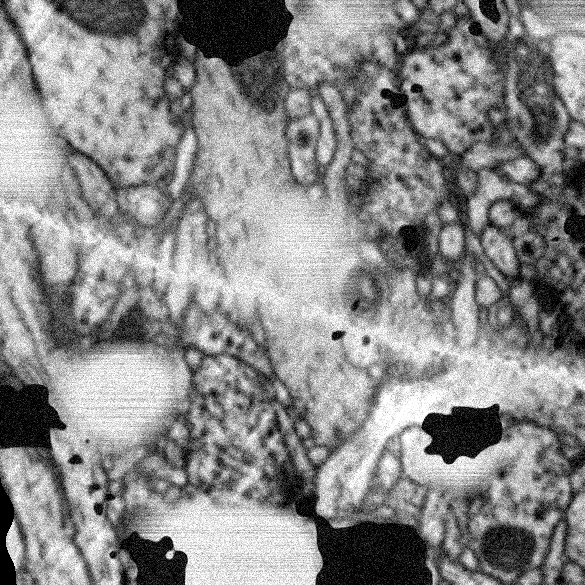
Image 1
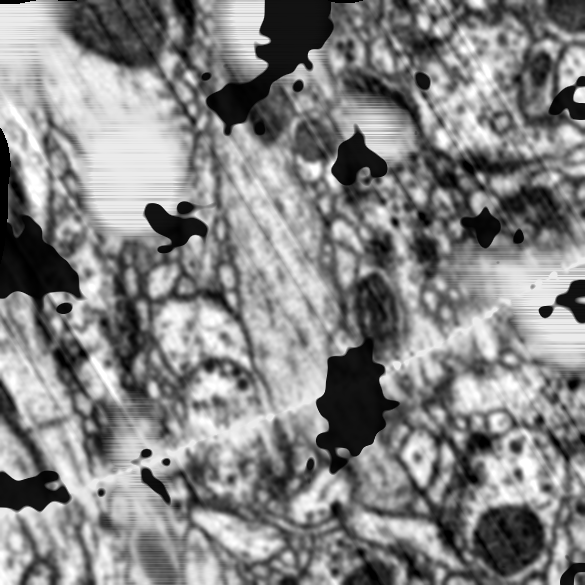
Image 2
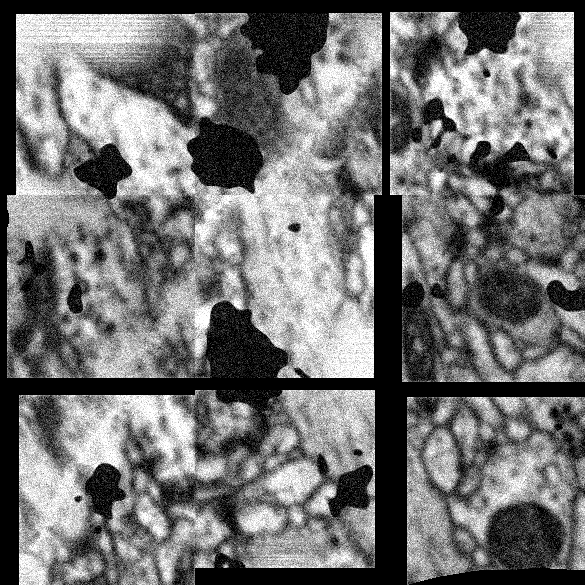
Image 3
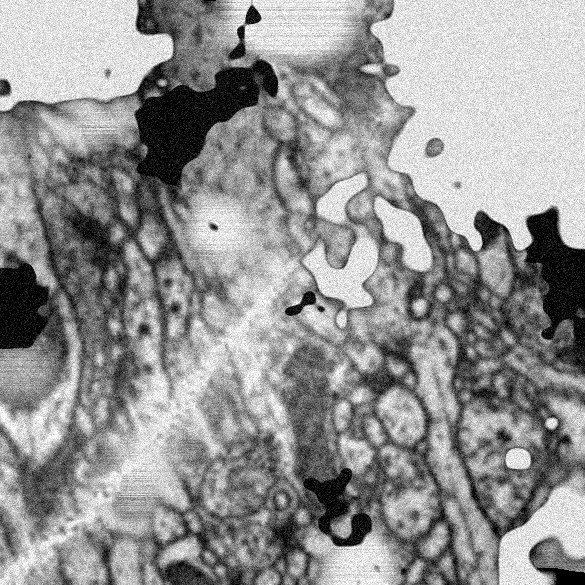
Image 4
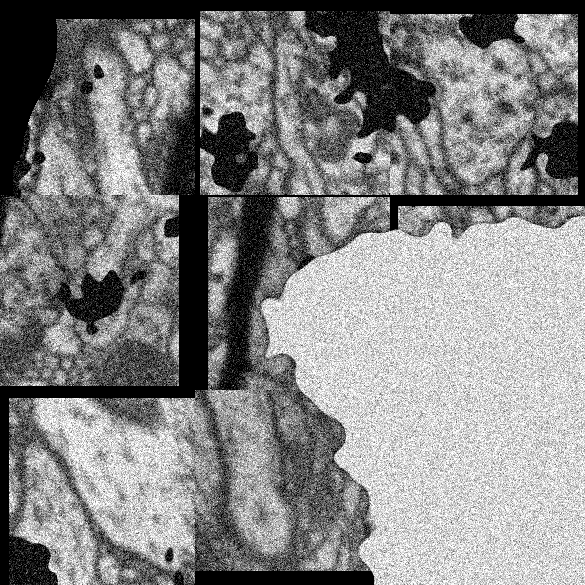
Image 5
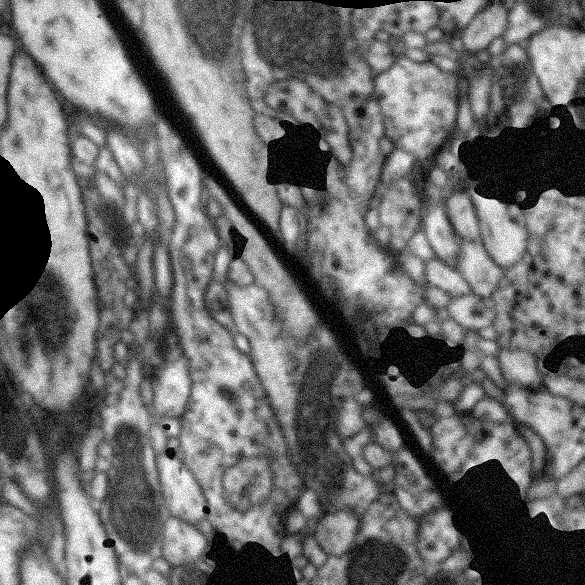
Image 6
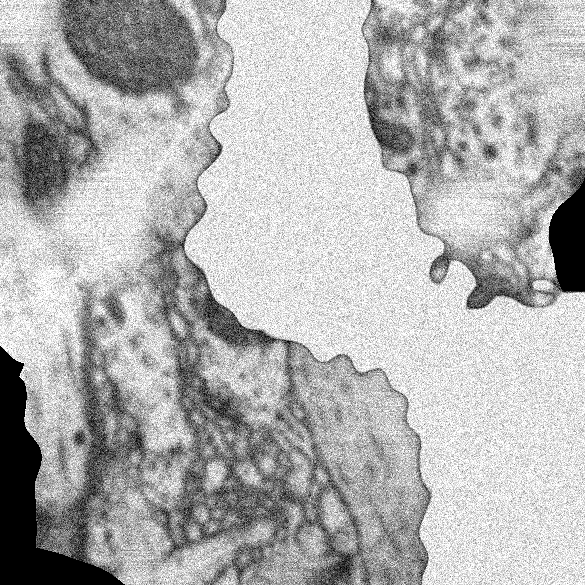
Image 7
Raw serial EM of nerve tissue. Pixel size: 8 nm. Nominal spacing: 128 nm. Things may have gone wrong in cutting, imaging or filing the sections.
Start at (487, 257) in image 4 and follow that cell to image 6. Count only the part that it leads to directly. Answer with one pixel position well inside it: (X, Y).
(475, 267)

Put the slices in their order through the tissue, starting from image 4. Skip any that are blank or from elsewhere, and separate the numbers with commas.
4, 6, 5, 1, 2, 3, 7

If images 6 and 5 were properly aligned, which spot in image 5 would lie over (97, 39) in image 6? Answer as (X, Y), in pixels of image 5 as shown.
(112, 456)

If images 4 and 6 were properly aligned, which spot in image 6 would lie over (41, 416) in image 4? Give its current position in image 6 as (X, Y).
(57, 401)

